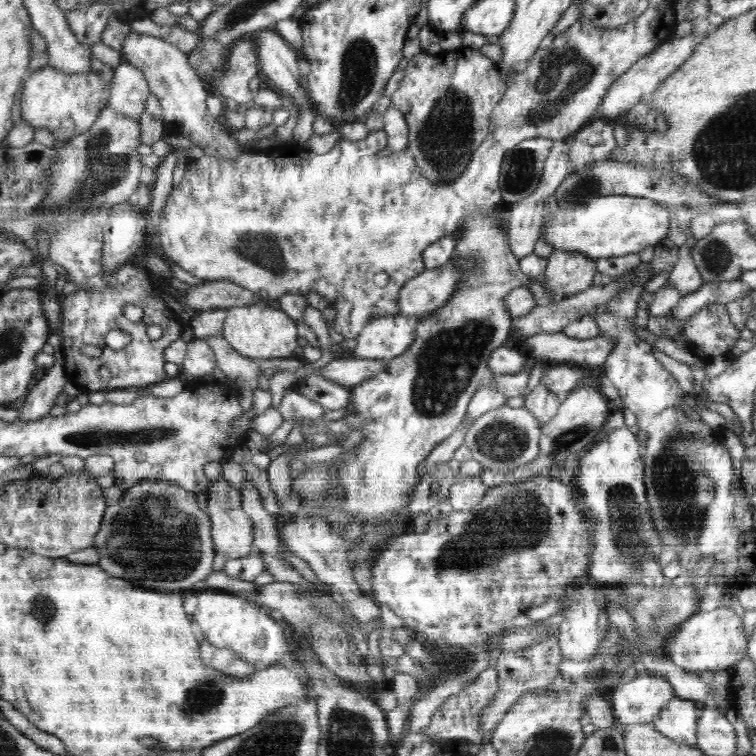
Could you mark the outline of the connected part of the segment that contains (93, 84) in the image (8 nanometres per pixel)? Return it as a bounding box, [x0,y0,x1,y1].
[21,66,115,141]

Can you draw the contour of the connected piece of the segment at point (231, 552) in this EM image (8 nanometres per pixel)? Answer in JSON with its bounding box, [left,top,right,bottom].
[206,477,254,558]

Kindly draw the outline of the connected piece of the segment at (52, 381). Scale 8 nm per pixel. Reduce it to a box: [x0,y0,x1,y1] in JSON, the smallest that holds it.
[19,362,67,422]

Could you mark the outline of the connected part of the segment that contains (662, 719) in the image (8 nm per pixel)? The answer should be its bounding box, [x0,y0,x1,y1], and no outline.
[651,698,701,746]

